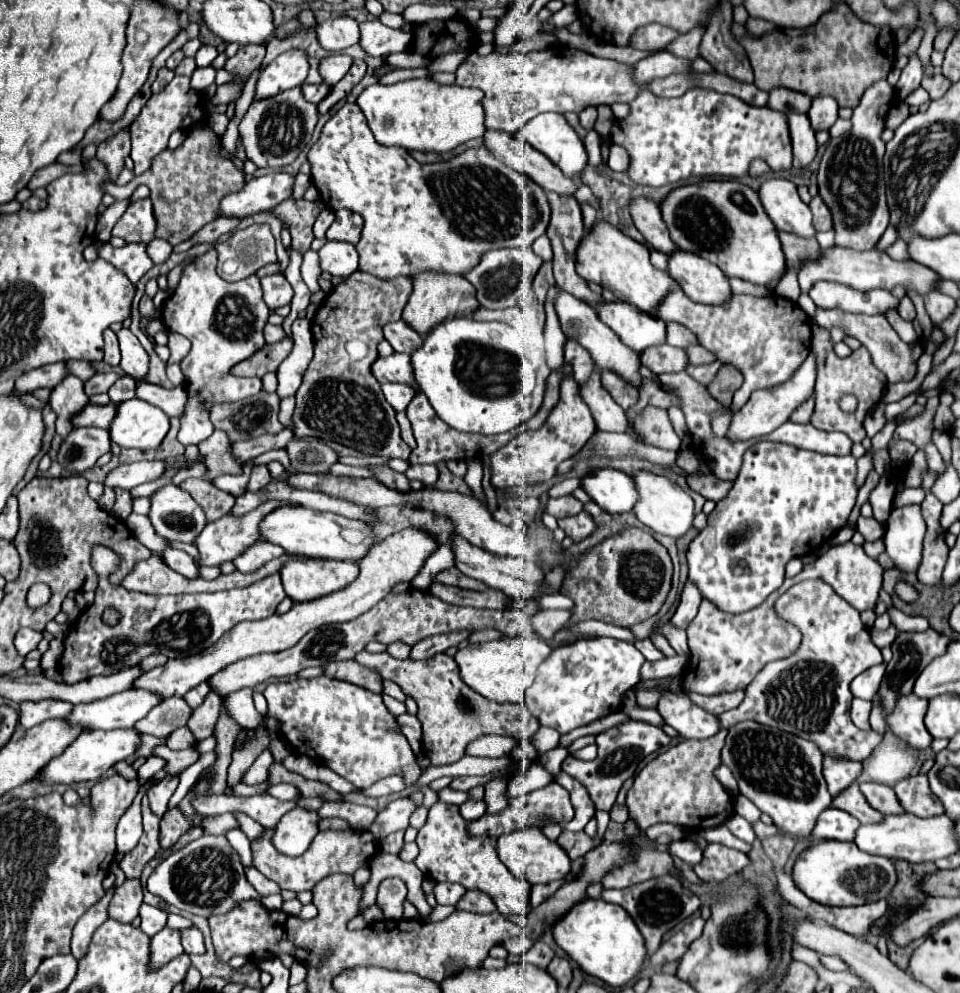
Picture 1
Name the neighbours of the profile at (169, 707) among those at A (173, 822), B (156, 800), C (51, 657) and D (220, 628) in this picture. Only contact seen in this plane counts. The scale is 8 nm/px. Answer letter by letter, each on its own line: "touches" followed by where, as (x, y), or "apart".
A: apart
B: apart
C: apart
D: apart

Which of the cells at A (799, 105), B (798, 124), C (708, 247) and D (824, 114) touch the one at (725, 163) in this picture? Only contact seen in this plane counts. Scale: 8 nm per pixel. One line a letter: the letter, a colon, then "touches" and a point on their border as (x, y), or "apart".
A: touches (775, 109)
B: touches (790, 139)
C: touches (716, 177)
D: apart

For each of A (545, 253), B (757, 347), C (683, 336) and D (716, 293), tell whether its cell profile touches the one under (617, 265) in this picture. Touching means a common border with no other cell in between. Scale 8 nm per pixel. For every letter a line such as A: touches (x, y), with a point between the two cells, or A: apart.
A: apart
B: touches (664, 297)
C: apart
D: touches (672, 278)

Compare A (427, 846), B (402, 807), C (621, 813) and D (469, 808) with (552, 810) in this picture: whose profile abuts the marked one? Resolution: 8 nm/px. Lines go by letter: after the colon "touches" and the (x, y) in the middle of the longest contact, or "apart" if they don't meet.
A: touches (476, 835)
B: apart
C: apart
D: touches (476, 819)

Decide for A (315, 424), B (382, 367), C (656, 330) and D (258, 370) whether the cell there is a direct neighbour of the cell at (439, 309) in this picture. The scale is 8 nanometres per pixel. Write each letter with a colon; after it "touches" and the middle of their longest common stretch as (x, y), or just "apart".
A: touches (408, 297)
B: apart
C: apart
D: apart

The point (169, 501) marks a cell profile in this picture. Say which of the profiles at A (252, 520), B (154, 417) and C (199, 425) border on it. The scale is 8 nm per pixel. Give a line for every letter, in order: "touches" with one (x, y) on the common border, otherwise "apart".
A: touches (200, 533)
B: apart
C: apart

